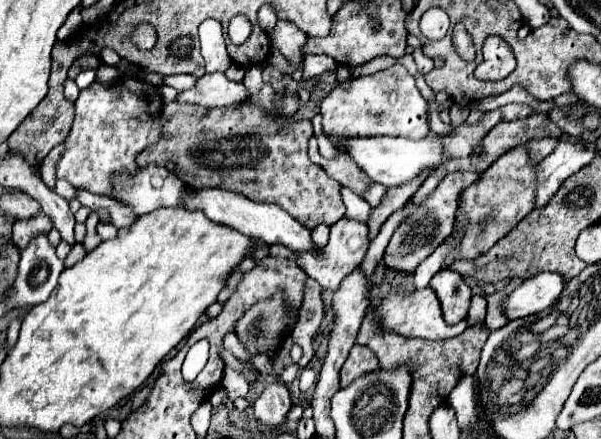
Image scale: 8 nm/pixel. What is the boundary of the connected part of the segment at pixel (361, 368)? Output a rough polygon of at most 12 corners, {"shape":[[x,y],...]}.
{"shape":[[355,344],[341,368],[341,386],[379,372],[377,356]]}

